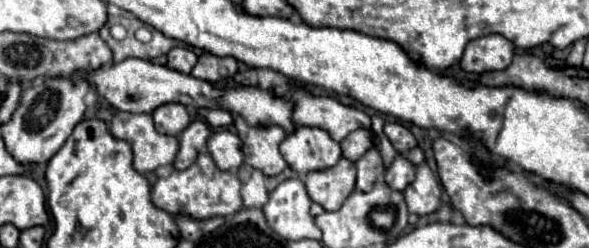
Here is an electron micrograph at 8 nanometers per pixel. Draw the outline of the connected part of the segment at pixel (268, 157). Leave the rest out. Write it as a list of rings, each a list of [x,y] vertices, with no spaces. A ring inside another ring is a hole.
[[[237,116],[235,128],[243,142],[245,164],[251,164],[267,176],[275,176],[287,168],[287,162],[279,154],[279,144],[285,138],[281,126],[249,126],[243,116]]]

